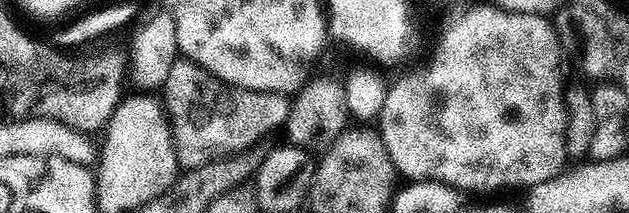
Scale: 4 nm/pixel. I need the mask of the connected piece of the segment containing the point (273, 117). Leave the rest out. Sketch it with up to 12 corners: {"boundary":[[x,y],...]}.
{"boundary":[[177,58],[161,89],[180,169],[286,125],[284,93]]}

